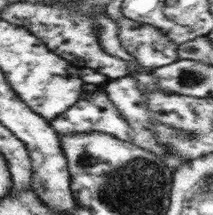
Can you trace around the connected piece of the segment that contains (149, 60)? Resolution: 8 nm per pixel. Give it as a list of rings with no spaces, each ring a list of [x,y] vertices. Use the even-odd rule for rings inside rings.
[[[123,18],[116,21],[117,36],[126,52],[136,58],[138,66],[146,70],[154,70],[160,66],[170,65],[180,60],[178,57],[179,45],[156,29]]]

